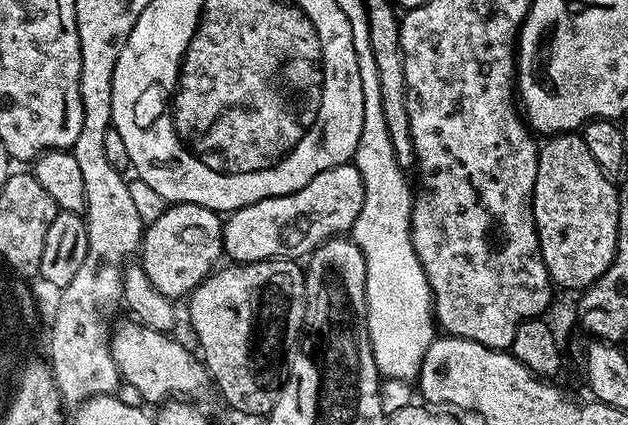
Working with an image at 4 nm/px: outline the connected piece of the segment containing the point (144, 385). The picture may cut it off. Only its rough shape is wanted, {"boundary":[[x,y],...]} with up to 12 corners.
{"boundary":[[137,319],[110,354],[146,403],[194,395],[205,365],[170,333]]}

